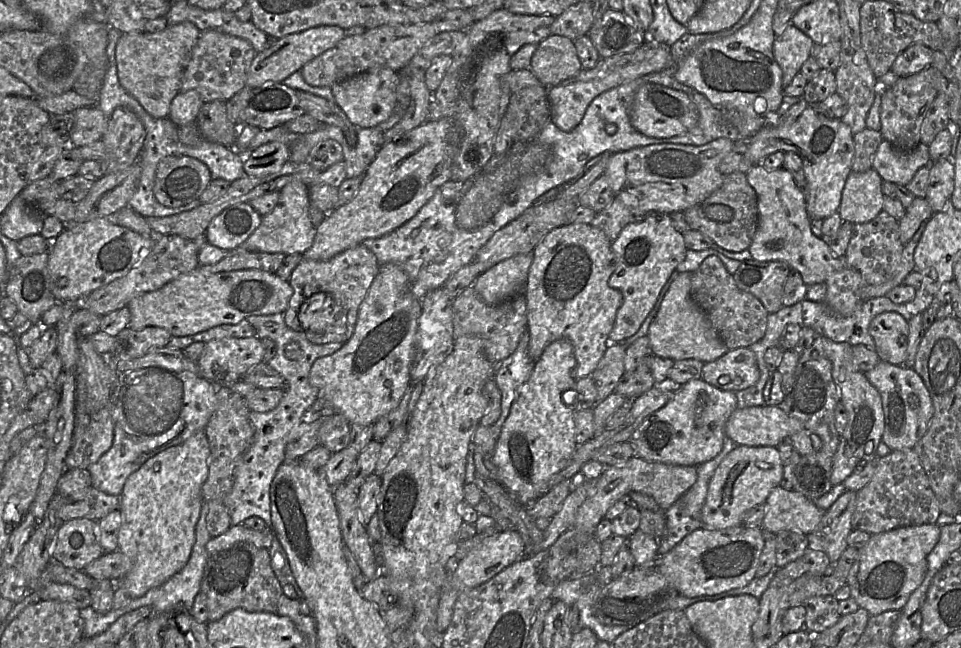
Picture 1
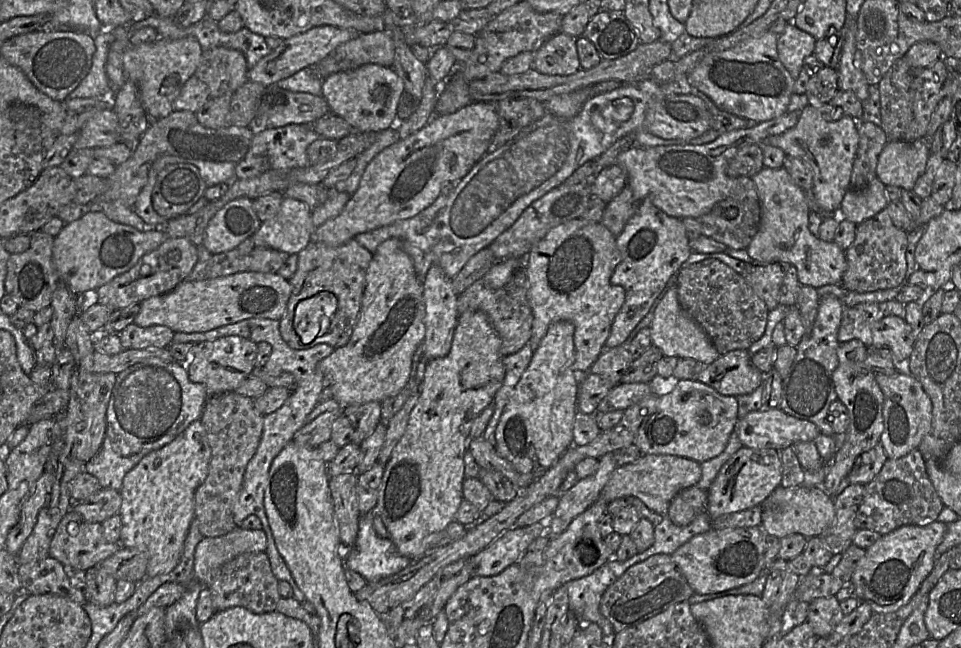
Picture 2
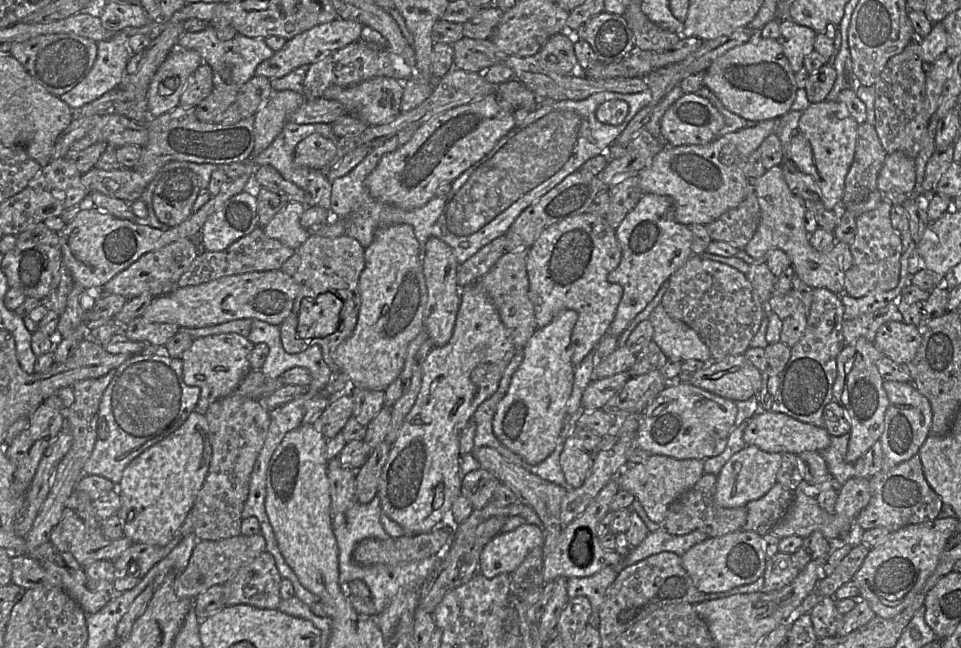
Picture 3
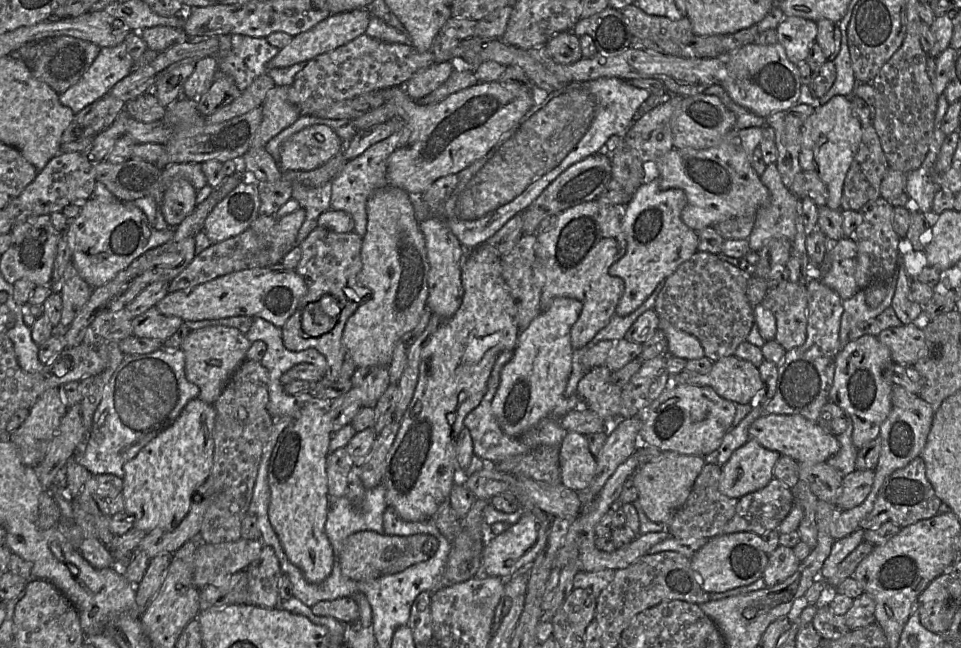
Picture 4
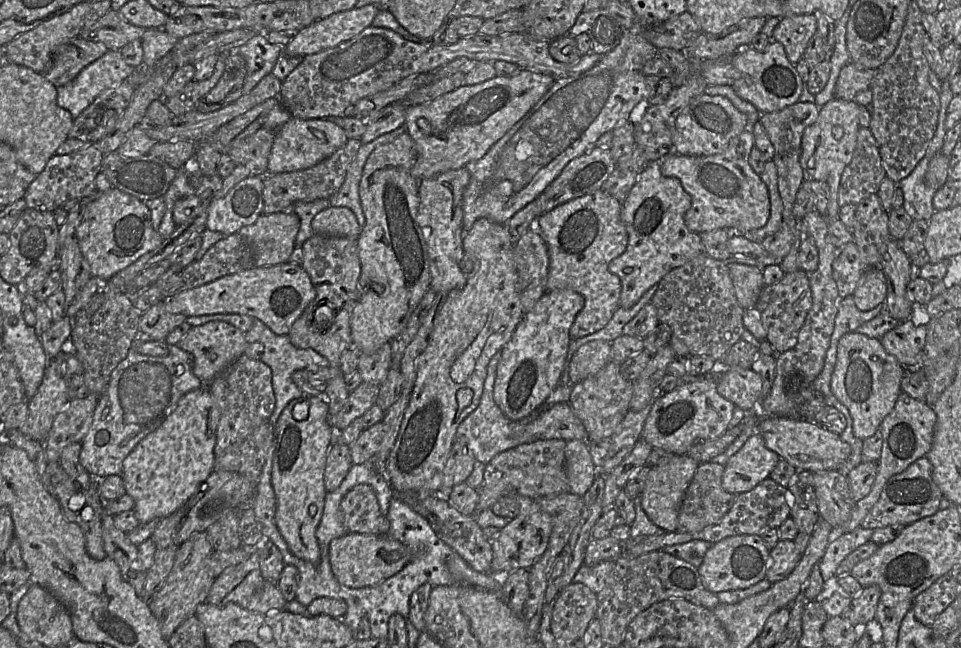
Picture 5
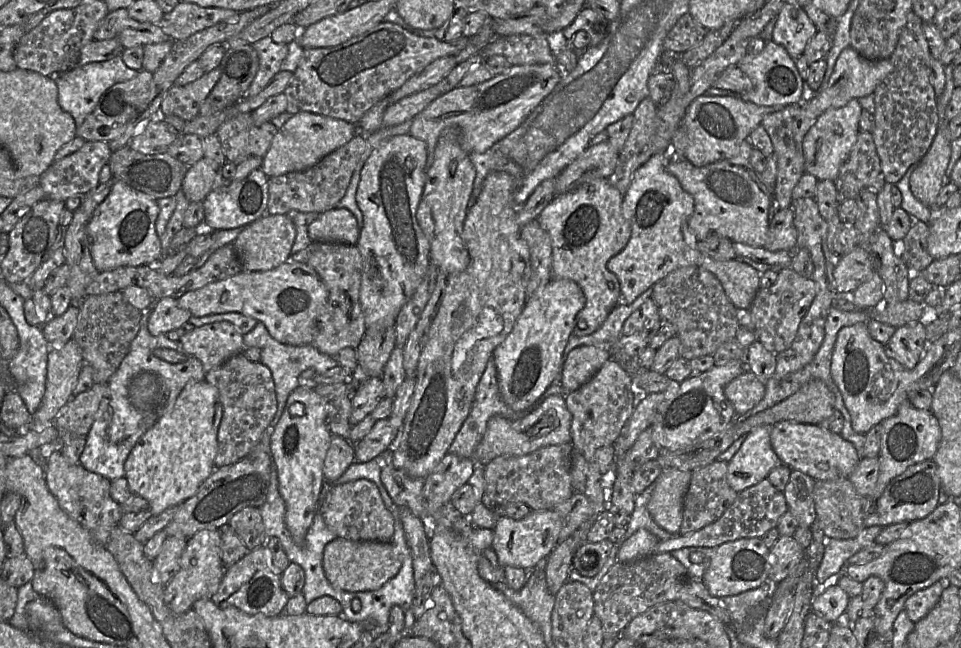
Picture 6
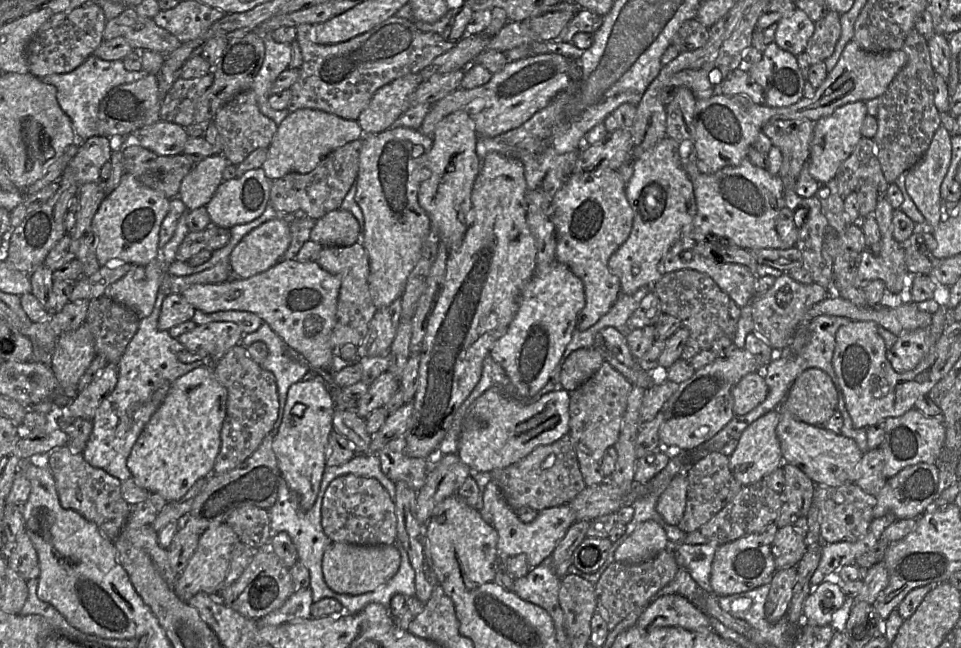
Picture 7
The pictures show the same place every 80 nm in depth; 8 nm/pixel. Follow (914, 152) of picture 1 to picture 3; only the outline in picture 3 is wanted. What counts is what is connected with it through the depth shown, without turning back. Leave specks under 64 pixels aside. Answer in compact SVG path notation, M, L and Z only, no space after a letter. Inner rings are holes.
M902 152L887 154L877 178L877 189L902 192L909 196L915 194L915 159Z

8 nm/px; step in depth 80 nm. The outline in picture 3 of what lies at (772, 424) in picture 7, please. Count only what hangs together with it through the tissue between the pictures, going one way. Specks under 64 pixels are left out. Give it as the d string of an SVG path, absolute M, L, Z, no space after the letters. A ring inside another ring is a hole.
M746 445L726 462L718 474L715 502L724 508L738 508L763 497L778 482L781 461L781 453L770 453L755 445Z

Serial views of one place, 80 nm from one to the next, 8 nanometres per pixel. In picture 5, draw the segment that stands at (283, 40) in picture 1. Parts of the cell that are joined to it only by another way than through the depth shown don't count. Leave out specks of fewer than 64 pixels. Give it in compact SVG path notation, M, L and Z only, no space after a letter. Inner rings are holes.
M375 4L332 14L298 31L284 47L289 57L304 57L346 42L370 27L381 10Z

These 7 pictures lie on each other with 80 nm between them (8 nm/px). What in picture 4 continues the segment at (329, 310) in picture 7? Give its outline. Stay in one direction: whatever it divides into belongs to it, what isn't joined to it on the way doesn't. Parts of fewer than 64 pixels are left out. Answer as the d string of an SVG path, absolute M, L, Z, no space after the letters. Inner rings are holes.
M279 263L232 272L190 289L168 292L156 307L162 315L176 316L184 321L250 316L263 318L282 328L306 292L306 283L296 270L287 269Z

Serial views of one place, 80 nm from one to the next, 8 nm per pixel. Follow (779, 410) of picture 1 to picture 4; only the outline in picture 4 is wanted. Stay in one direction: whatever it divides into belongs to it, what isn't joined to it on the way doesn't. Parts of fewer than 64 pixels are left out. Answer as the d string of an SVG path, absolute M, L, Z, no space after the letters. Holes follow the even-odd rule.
M764 412L751 424L749 436L763 447L777 451L781 455L789 456L799 464L825 462L840 449L839 441L835 435L825 430L817 422L812 422L796 414L785 415Z

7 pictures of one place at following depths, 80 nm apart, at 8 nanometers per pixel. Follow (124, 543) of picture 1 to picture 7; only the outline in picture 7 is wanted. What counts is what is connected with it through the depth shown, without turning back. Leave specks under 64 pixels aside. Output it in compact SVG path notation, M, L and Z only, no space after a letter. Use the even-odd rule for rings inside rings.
M211 364L175 380L127 458L134 482L171 502L182 498L198 479L208 477L220 449L226 404L227 389L215 377Z

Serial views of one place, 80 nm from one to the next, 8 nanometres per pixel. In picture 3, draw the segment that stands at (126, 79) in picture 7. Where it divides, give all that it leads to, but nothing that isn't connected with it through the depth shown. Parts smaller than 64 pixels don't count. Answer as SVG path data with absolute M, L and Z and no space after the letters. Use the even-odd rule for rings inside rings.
M151 23L143 27L127 28L115 33L111 38L97 42L98 53L89 73L70 91L59 98L73 110L91 103L108 91L116 88L122 82L126 66L131 58L128 48L128 38L132 34L148 34L153 36L153 28L156 24Z

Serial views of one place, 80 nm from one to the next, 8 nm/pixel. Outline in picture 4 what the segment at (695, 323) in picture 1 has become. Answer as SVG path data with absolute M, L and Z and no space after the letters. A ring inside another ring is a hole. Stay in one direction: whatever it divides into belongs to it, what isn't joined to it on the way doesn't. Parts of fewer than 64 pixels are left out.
M659 319L661 329L668 341L668 354L687 360L699 359L705 356L704 348L698 338L674 327L669 321Z

